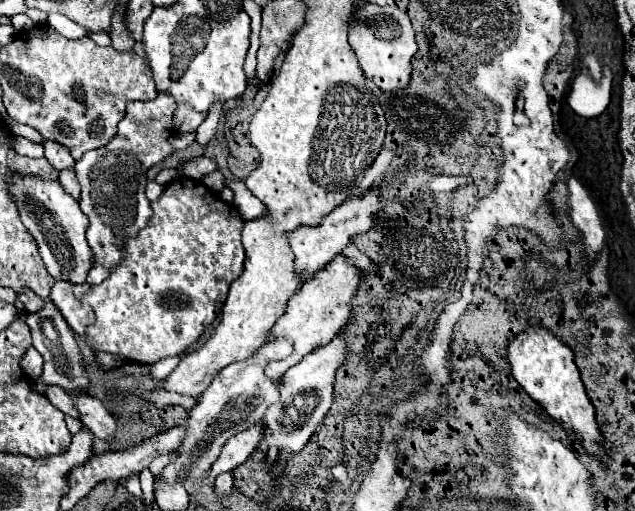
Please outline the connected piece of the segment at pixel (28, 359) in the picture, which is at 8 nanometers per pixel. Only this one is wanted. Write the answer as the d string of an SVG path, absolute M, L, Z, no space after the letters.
M30 347L23 356L20 367L23 373L31 379L38 379L43 371L43 357L34 347Z

